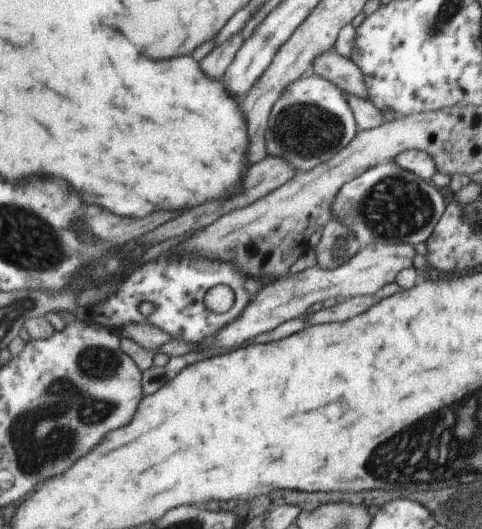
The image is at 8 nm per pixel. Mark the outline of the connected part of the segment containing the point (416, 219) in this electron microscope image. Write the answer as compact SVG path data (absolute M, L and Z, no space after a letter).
M387 160L374 165L345 181L331 201L331 217L351 229L359 249L373 243L381 245L417 245L432 235L433 228L443 216L443 197L429 180L415 177L401 169L397 162Z

